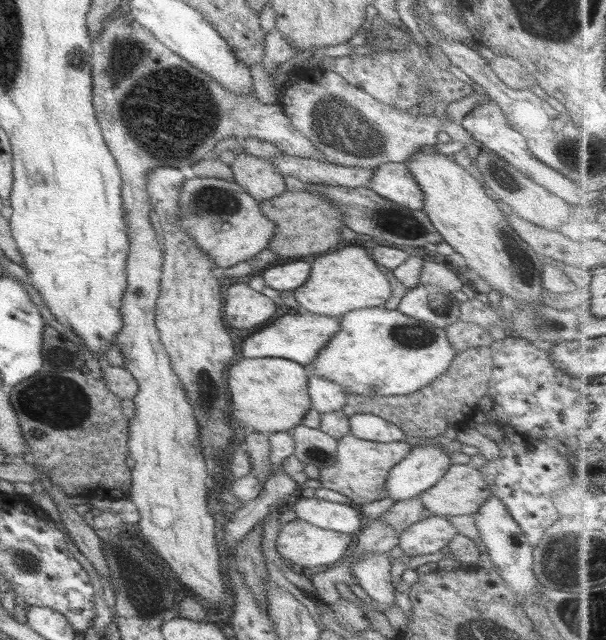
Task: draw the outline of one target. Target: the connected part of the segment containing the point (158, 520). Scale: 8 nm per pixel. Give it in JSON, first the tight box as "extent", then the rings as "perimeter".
{"extent":[89,16,325,607],"perimeter":[[[120,16],[113,19],[108,19],[103,23],[103,28],[100,33],[96,36],[90,36],[90,55],[89,62],[91,67],[91,100],[95,118],[101,131],[102,139],[104,140],[107,150],[110,155],[114,158],[116,167],[119,171],[121,179],[121,204],[123,209],[123,220],[125,221],[128,237],[130,241],[130,249],[128,249],[128,257],[126,257],[126,288],[124,288],[124,294],[120,300],[120,319],[122,319],[122,328],[116,334],[114,345],[118,346],[118,351],[124,356],[125,370],[132,375],[132,379],[136,385],[136,395],[132,398],[134,403],[134,417],[128,419],[128,437],[127,437],[127,448],[130,459],[134,461],[134,466],[131,470],[131,484],[129,487],[128,499],[134,503],[138,511],[138,531],[144,538],[144,541],[154,549],[154,553],[168,565],[168,569],[174,573],[174,577],[178,577],[178,581],[182,585],[188,587],[188,593],[192,595],[198,595],[196,599],[200,603],[210,603],[212,607],[220,607],[222,601],[224,601],[224,591],[226,591],[226,583],[224,583],[224,575],[222,575],[222,567],[220,567],[220,555],[218,555],[218,549],[216,548],[216,539],[214,539],[214,519],[211,516],[211,501],[207,495],[208,476],[206,475],[206,468],[204,467],[204,459],[199,445],[199,437],[197,430],[197,423],[194,419],[192,408],[186,400],[186,394],[182,390],[182,384],[180,379],[176,377],[176,374],[170,367],[168,356],[163,350],[162,344],[159,342],[157,330],[154,324],[154,301],[156,301],[156,295],[160,291],[160,283],[158,277],[160,277],[160,263],[162,263],[162,253],[158,249],[158,241],[156,241],[156,233],[150,224],[148,217],[148,211],[151,209],[151,205],[147,196],[145,188],[145,175],[149,169],[153,167],[175,167],[180,168],[183,165],[191,165],[197,161],[210,157],[208,154],[213,148],[214,144],[220,139],[226,139],[228,137],[235,137],[237,139],[244,139],[247,137],[255,137],[256,139],[264,140],[271,143],[274,147],[277,147],[281,153],[289,156],[302,157],[306,159],[316,159],[318,161],[325,161],[325,156],[322,151],[319,150],[309,139],[306,139],[296,128],[292,127],[286,114],[281,110],[278,105],[268,105],[259,102],[252,93],[249,95],[233,95],[224,91],[213,79],[210,79],[207,75],[204,75],[201,71],[194,69],[191,65],[188,65],[185,61],[182,61],[180,57],[174,55],[172,51],[166,49],[164,45],[158,43],[156,39],[152,37],[144,28],[140,27],[137,23],[134,23],[128,17]]]}

